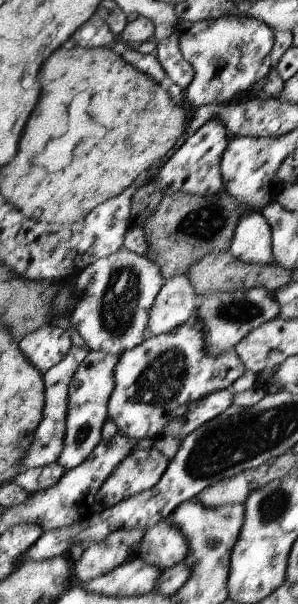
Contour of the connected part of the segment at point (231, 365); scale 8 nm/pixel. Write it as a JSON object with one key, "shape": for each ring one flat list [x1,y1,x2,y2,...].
{"shape":[[198,317,179,325,174,332,146,338,142,344,119,356,115,372,115,389,111,393,109,420,113,420,119,431,134,439,153,439,162,437,164,429,172,420,187,415,192,402,211,395,212,392,231,389,238,377,246,373,247,366,235,348,220,355,212,355,207,350,207,333,205,325]]}

